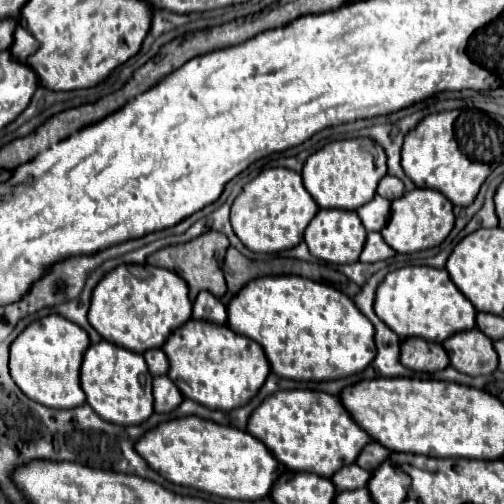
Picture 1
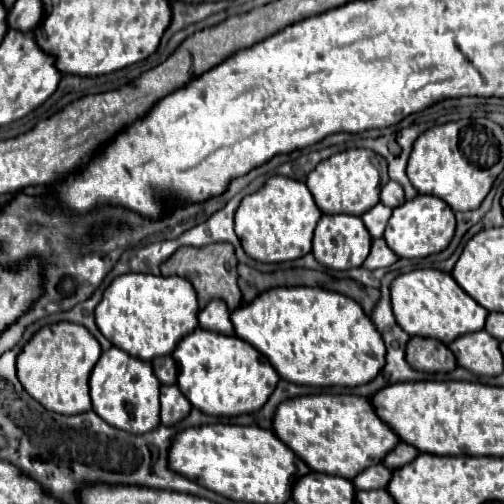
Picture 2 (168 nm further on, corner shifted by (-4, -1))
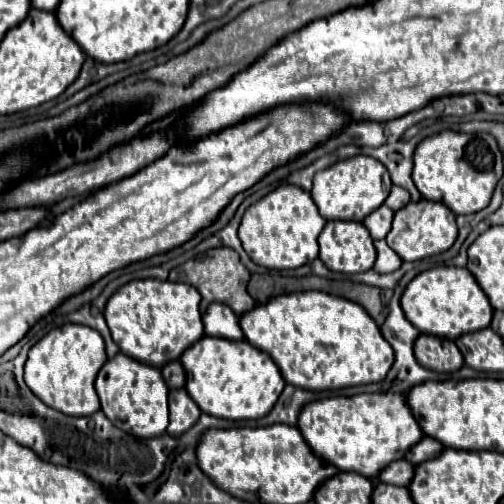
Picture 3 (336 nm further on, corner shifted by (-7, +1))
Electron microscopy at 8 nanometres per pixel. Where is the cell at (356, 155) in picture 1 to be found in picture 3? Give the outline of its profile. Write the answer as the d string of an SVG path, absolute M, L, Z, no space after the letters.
M353 156L317 172L311 196L319 208L319 214L323 214L325 220L363 222L371 210L375 210L385 202L389 190L391 190L391 180L383 164L379 164L375 158L369 156Z

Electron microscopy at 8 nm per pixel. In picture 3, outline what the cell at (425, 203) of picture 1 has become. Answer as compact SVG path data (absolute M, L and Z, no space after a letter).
M419 200L419 202L411 202L395 212L393 228L385 240L401 256L401 260L415 262L415 260L423 260L423 258L449 250L453 246L455 238L457 238L455 214L443 202Z

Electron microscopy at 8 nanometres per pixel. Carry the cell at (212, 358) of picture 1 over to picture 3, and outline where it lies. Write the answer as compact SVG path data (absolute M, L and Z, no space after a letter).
M203 336L197 344L187 348L181 356L187 372L187 394L209 416L225 420L257 420L271 412L285 380L277 364L265 352L251 346L247 340L235 342L227 338Z

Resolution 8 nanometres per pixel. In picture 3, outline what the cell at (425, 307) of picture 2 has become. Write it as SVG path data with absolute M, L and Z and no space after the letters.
M439 266L415 276L403 292L401 308L407 320L417 330L447 340L457 340L467 332L483 330L491 324L493 318L493 308L487 294L481 290L481 286L467 268L457 266Z

